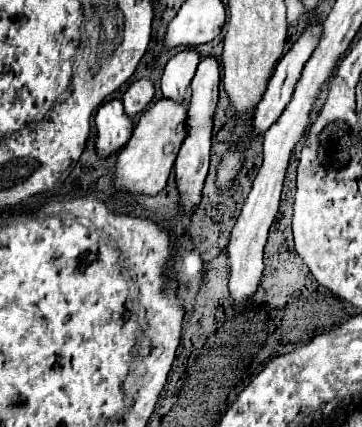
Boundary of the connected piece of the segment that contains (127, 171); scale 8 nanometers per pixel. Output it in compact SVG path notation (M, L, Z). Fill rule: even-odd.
M165 98L141 114L129 142L117 156L113 184L119 192L139 192L155 196L165 188L179 146L185 140L185 116L187 116L187 104L173 104L173 100Z

